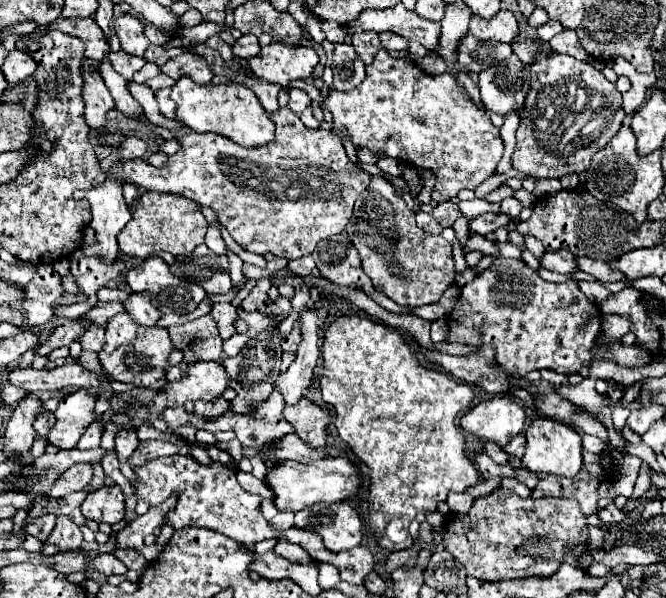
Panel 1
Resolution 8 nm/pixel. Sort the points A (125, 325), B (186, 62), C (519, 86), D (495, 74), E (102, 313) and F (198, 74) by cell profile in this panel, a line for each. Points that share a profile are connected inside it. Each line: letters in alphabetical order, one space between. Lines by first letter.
A
B F
C D
E

